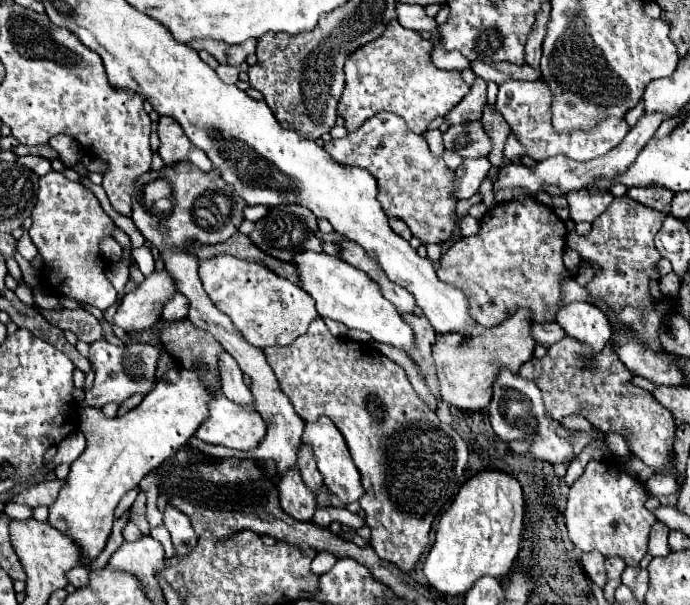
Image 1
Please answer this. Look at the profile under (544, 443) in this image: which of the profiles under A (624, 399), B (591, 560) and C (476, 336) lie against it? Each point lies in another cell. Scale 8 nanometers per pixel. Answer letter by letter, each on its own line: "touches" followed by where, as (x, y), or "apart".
A: touches (541, 395)
B: apart
C: touches (495, 378)

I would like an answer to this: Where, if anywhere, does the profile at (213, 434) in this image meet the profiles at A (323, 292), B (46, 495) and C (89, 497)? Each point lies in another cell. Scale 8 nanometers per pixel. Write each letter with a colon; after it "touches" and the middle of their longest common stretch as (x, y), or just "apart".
A: apart
B: apart
C: touches (206, 417)

